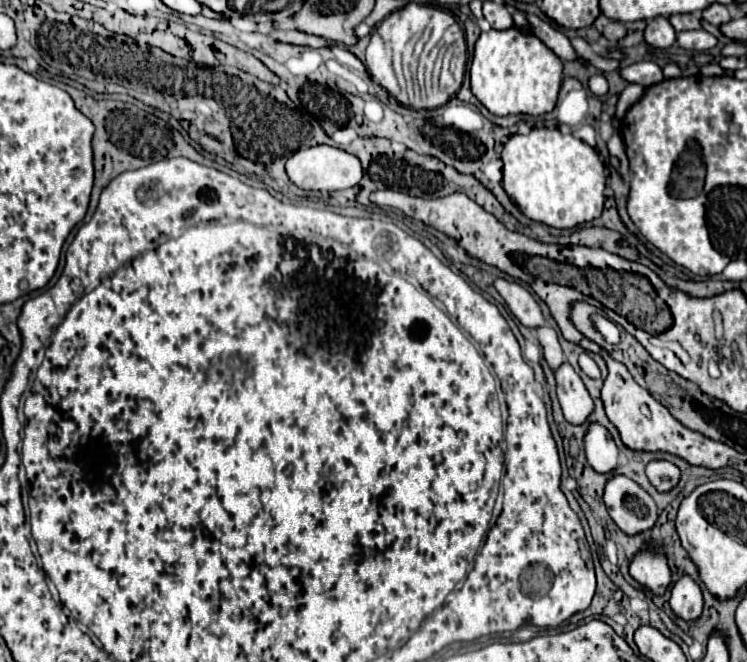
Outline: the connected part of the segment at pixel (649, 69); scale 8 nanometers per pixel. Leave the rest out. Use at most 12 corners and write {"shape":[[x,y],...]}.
{"shape":[[656,62],[620,68],[626,82],[644,88],[664,80]]}

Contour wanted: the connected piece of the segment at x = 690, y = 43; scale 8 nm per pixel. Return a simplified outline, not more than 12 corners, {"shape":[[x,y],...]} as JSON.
{"shape":[[706,30],[678,32],[686,50],[710,50],[718,40]]}

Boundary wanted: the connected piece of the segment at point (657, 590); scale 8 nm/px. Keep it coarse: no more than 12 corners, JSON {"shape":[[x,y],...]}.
{"shape":[[644,548],[630,576],[656,596],[672,580],[666,558]]}

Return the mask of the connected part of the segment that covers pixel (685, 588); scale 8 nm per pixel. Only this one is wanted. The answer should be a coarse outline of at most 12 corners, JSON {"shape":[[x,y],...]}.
{"shape":[[690,576],[674,584],[670,608],[692,622],[702,614],[702,592]]}

